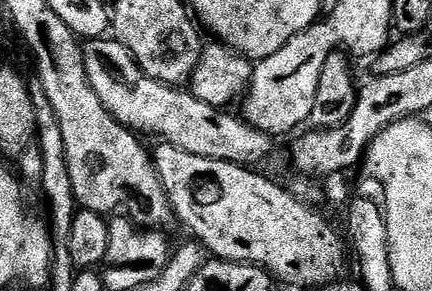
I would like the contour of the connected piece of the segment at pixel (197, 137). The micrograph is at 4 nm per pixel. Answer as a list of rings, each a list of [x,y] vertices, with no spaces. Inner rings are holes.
[[[113,37],[92,40],[87,47],[87,63],[95,76],[95,86],[105,108],[134,133],[146,131],[161,135],[164,142],[175,145],[195,157],[238,163],[241,167],[260,168],[260,163],[273,151],[274,140],[244,118],[229,115],[228,110],[199,101],[188,90],[169,87],[152,79],[125,48]]]

